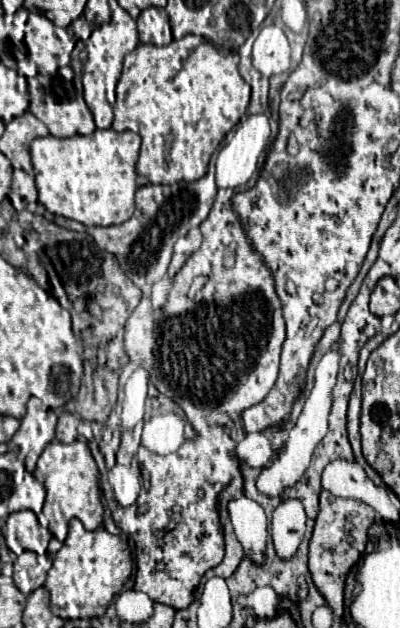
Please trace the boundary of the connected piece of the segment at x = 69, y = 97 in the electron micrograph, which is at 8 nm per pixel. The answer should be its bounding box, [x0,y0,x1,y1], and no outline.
[28,76,95,138]

